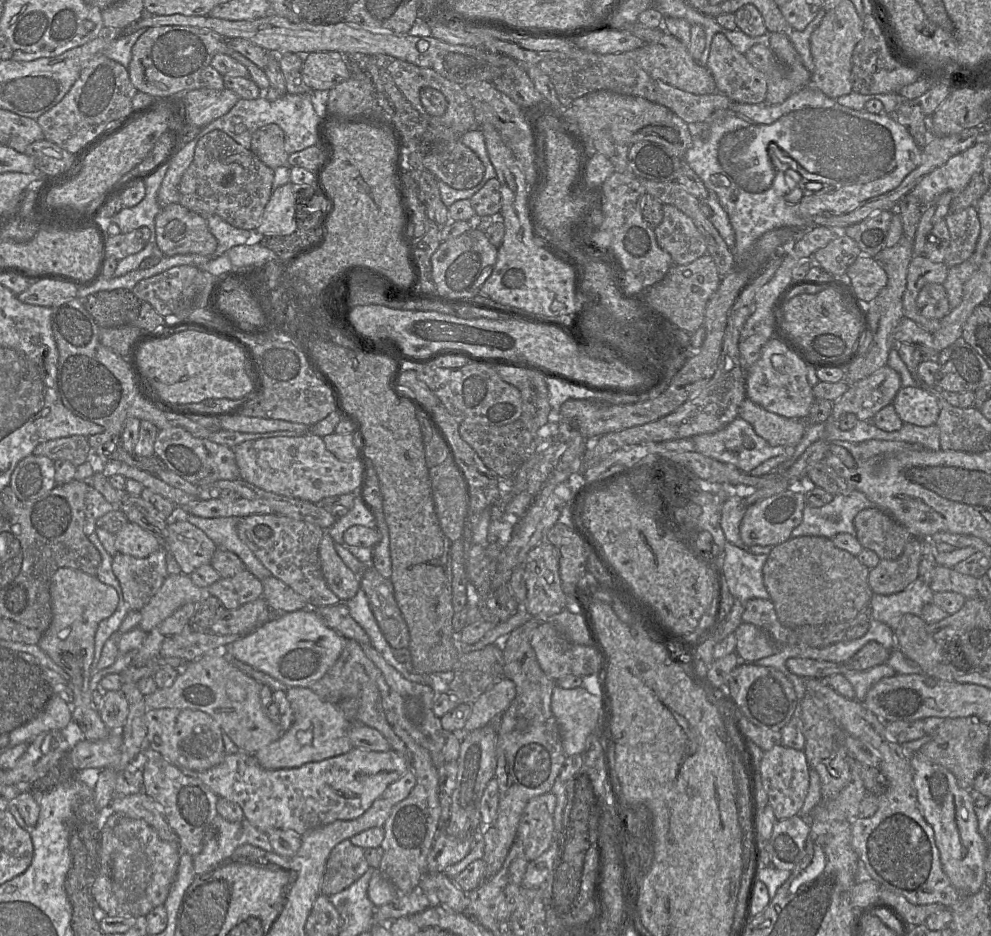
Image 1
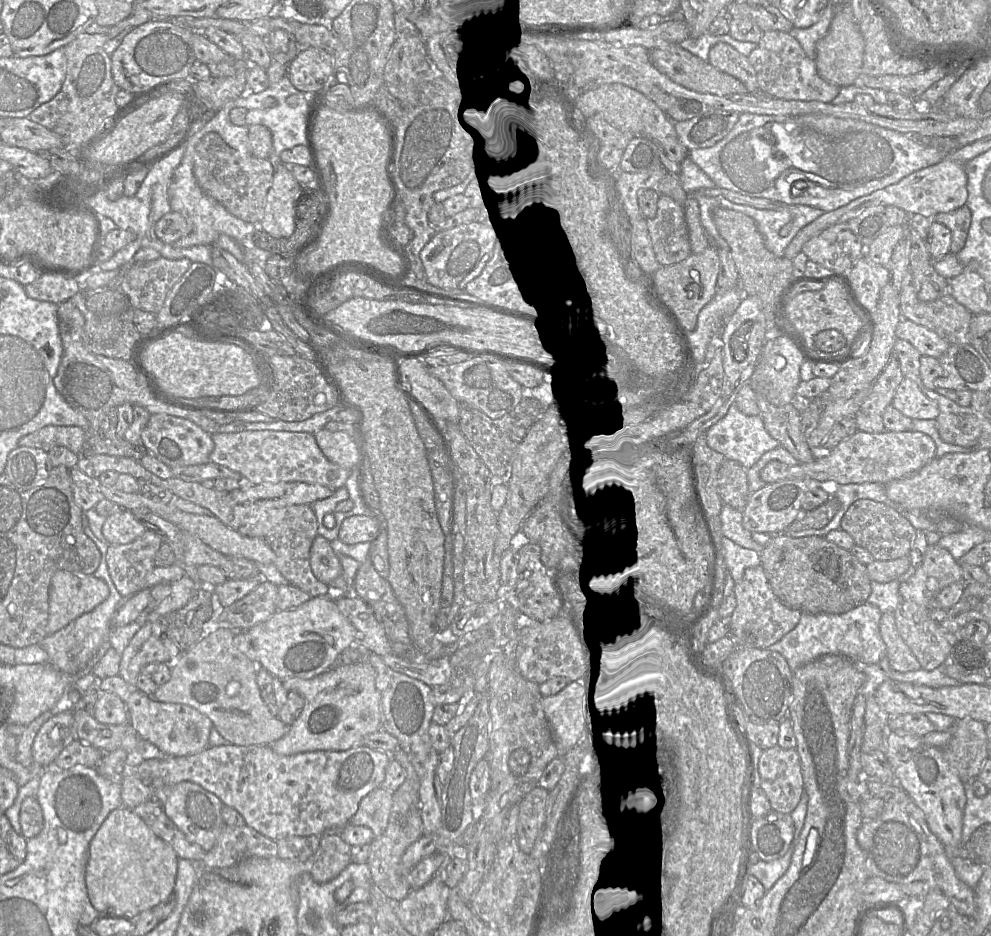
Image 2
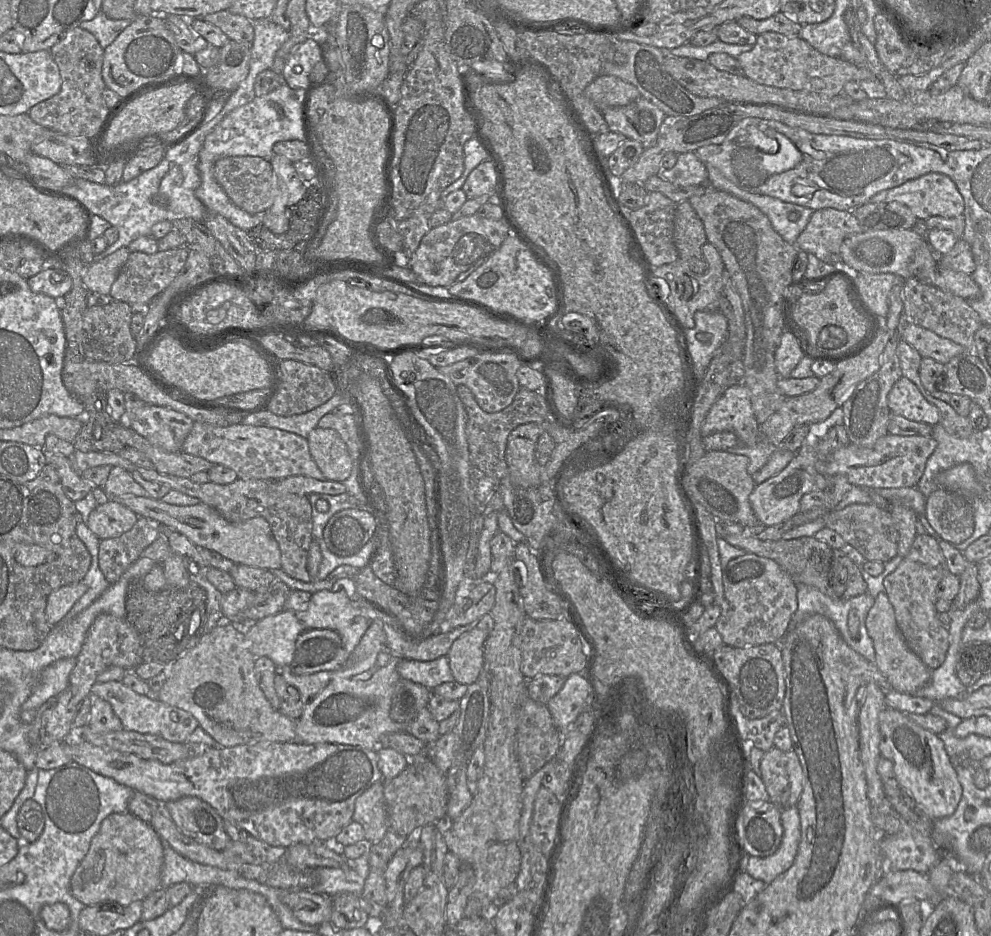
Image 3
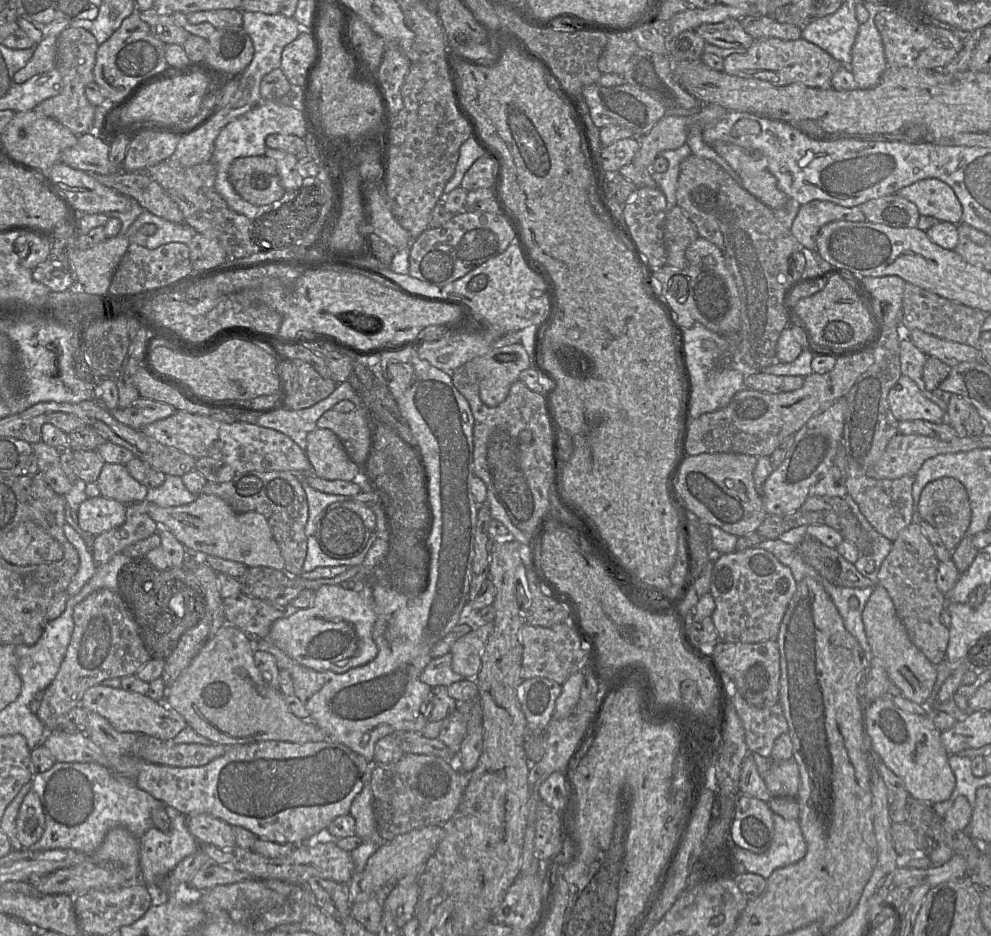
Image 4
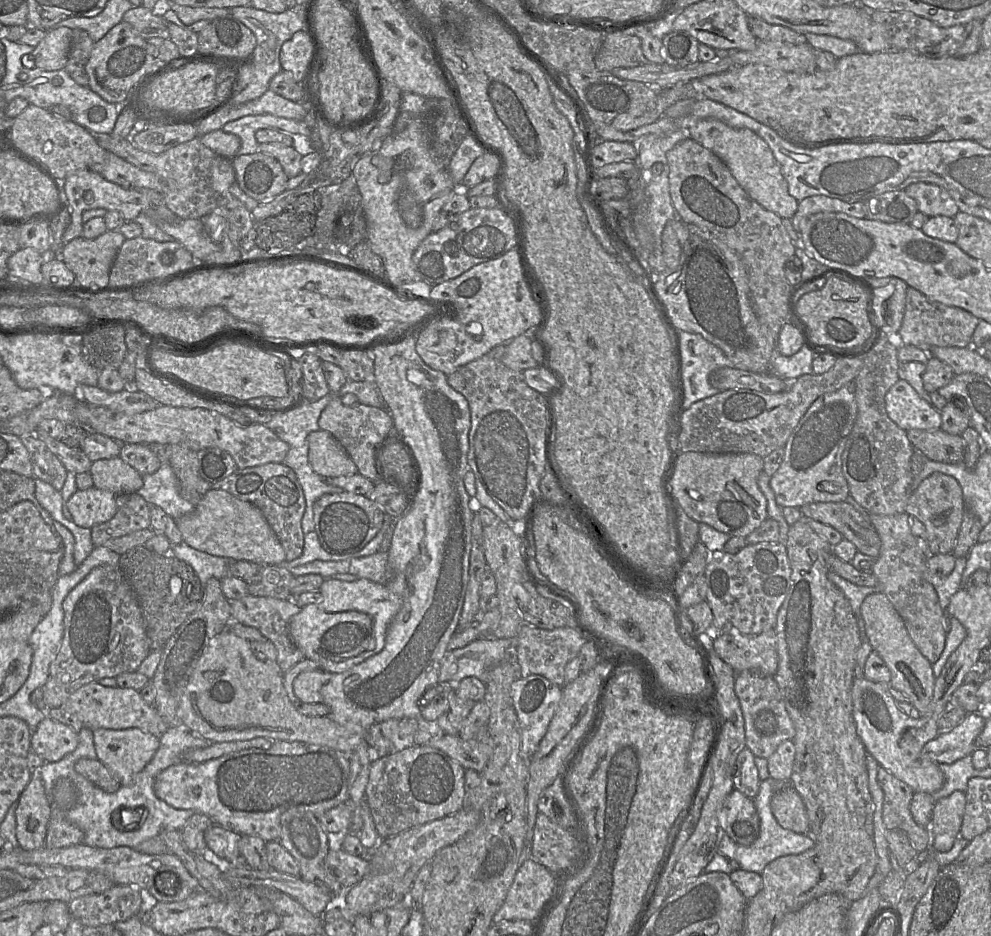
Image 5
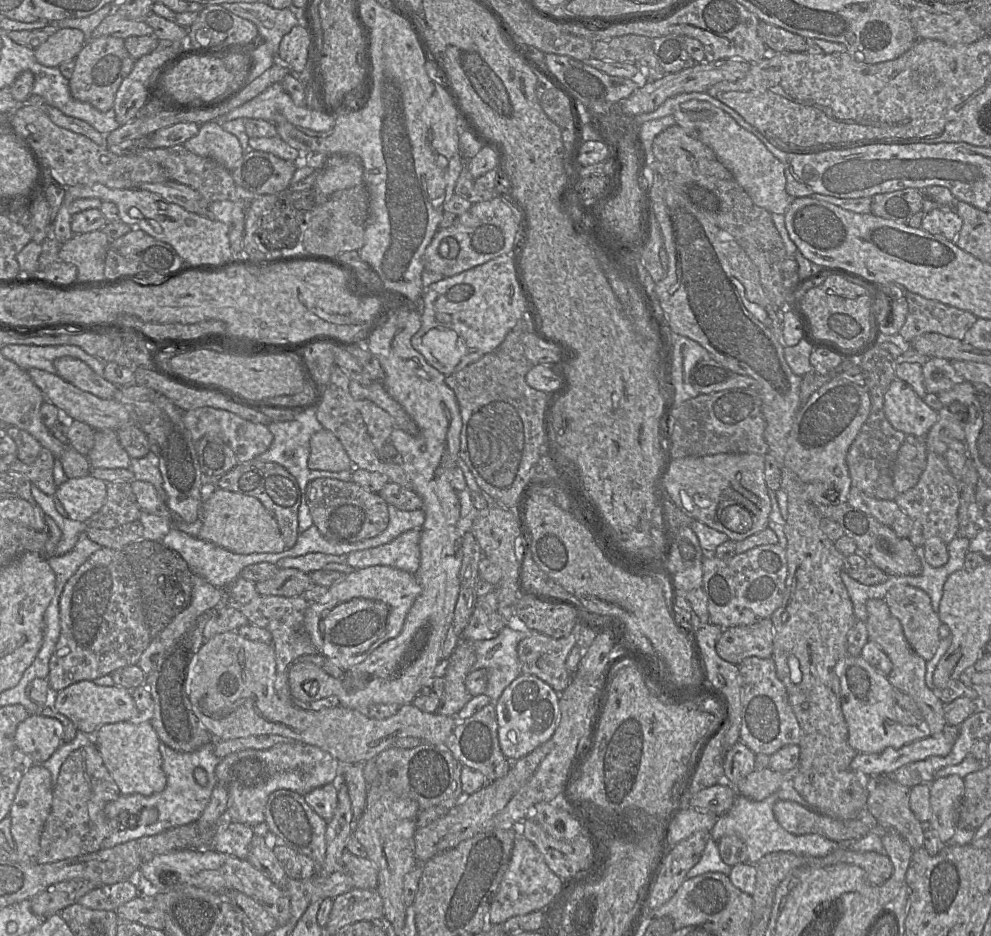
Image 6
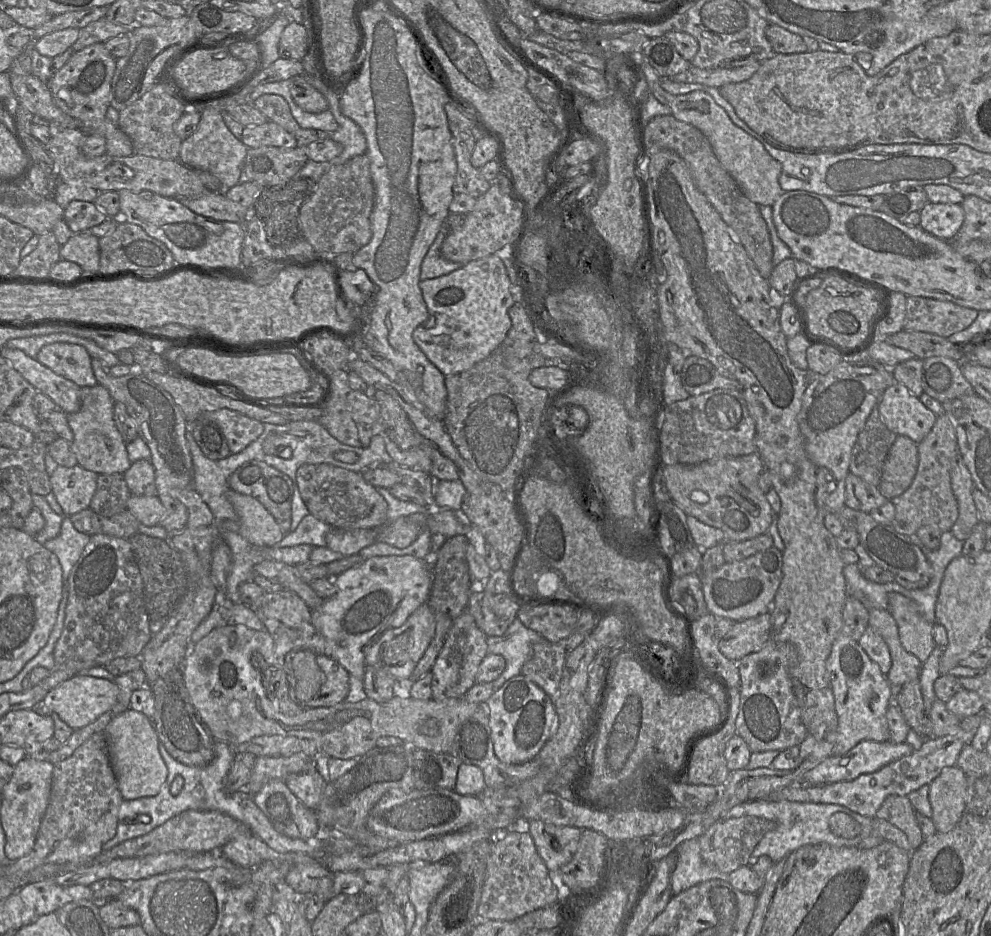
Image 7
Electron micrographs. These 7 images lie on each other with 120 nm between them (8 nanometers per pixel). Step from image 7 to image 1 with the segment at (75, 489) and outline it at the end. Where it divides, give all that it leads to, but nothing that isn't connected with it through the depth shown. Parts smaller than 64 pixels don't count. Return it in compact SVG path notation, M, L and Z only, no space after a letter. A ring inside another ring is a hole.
M129 521L114 536L118 553L135 558L146 558L163 545L152 532Z

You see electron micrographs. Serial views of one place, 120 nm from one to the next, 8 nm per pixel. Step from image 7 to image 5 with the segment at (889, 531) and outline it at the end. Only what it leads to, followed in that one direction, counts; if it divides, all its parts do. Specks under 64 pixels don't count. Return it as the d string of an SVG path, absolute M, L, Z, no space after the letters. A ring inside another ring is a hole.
M848 502L809 503L803 505L799 509L799 513L803 518L814 519L835 528L842 534L843 538L852 542L859 552L869 555L873 558L878 557L881 547L881 540L875 527L869 519L865 519L863 515Z

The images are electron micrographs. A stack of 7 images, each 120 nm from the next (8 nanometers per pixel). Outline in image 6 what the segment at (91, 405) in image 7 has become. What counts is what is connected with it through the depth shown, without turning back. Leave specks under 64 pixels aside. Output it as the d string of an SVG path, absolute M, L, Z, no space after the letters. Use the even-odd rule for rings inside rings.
M95 430L94 445L87 458L91 468L129 468L131 458L121 446L115 430Z

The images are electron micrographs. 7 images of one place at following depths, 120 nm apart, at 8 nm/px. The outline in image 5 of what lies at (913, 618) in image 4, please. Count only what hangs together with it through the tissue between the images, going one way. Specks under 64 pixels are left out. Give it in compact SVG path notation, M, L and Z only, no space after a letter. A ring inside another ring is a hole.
M906 512L894 515L868 515L881 540L880 552L872 567L880 592L886 595L903 620L914 645L933 664L945 647L947 632L942 626L945 613L934 586L924 578L924 571L928 569L928 558L911 532L910 516Z

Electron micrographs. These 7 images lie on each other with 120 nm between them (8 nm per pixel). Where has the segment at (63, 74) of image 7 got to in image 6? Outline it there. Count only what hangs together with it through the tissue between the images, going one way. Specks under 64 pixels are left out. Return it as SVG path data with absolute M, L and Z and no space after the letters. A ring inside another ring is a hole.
M101 36L85 43L75 58L73 74L69 79L70 93L75 99L91 104L101 112L113 108L115 94L135 63L135 59L125 48L124 40L113 36Z

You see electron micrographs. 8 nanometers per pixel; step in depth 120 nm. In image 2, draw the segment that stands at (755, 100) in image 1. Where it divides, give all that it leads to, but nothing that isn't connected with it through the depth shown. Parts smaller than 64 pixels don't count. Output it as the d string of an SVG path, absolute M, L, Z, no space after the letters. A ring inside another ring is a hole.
M719 42L712 46L707 62L740 80L749 93L759 92L756 71L748 58L727 43Z

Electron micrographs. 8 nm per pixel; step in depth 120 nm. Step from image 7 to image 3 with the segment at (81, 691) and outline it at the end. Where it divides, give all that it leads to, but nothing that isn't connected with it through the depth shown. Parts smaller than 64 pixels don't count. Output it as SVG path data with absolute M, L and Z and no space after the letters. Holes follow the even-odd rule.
M96 682L91 689L91 694L111 704L115 714L120 718L124 729L127 731L154 734L170 742L187 743L188 737L199 727L198 720L189 712L158 700L156 695L154 697L148 697L139 694L122 682Z

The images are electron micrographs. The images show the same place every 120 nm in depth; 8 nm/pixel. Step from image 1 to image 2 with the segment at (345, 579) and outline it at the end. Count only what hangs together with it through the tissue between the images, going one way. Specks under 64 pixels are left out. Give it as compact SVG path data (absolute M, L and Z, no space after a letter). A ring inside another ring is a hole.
M320 535L315 537L311 546L310 566L314 576L327 585L340 578L343 573L338 555L330 542Z

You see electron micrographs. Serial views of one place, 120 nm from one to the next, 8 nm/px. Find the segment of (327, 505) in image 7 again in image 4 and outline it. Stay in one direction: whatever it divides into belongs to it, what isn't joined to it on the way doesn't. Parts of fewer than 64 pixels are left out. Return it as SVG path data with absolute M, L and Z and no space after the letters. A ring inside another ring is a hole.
M352 498L335 502L324 509L317 522L315 537L322 551L332 558L350 559L365 547L376 528L376 515L369 507Z

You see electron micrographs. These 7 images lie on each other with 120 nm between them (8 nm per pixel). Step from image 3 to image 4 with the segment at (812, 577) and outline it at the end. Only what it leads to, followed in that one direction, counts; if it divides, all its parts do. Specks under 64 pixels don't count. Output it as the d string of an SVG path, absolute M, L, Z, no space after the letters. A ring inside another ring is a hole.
M805 538L797 545L797 552L807 564L835 586L866 588L874 585L836 549L826 546L816 539Z

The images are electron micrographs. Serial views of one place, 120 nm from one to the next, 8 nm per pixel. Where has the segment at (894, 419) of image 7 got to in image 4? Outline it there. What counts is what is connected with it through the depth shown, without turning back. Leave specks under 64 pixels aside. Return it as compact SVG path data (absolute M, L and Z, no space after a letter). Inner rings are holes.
M900 376L888 393L890 410L898 421L926 420L935 424L946 421L946 413L926 398L908 376Z

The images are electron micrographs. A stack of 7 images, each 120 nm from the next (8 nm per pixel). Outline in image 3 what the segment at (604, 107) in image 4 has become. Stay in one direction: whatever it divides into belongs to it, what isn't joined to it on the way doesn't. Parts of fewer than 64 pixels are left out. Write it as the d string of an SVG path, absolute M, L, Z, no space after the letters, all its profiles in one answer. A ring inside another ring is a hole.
M640 97L626 106L611 107L602 111L611 132L652 147L657 140L666 114L647 99Z

